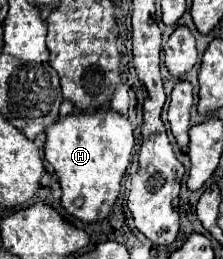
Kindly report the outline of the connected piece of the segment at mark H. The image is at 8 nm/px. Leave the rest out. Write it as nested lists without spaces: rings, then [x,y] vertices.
[[[96,110],[92,114],[70,114],[58,118],[46,130],[44,156],[54,168],[62,188],[62,208],[84,224],[98,224],[112,214],[112,206],[120,194],[122,176],[130,164],[134,150],[134,130],[126,116],[112,110]]]

